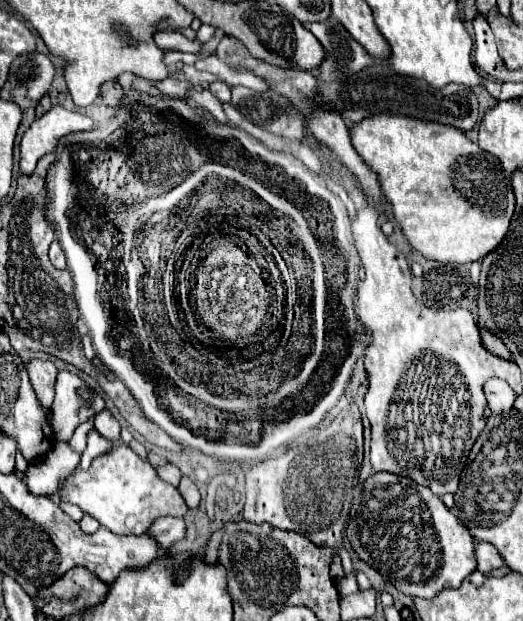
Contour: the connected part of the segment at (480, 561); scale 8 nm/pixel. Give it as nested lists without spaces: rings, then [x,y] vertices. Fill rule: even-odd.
[[[475,542],[475,558],[477,558],[477,570],[483,574],[505,564],[499,552],[487,542]]]

